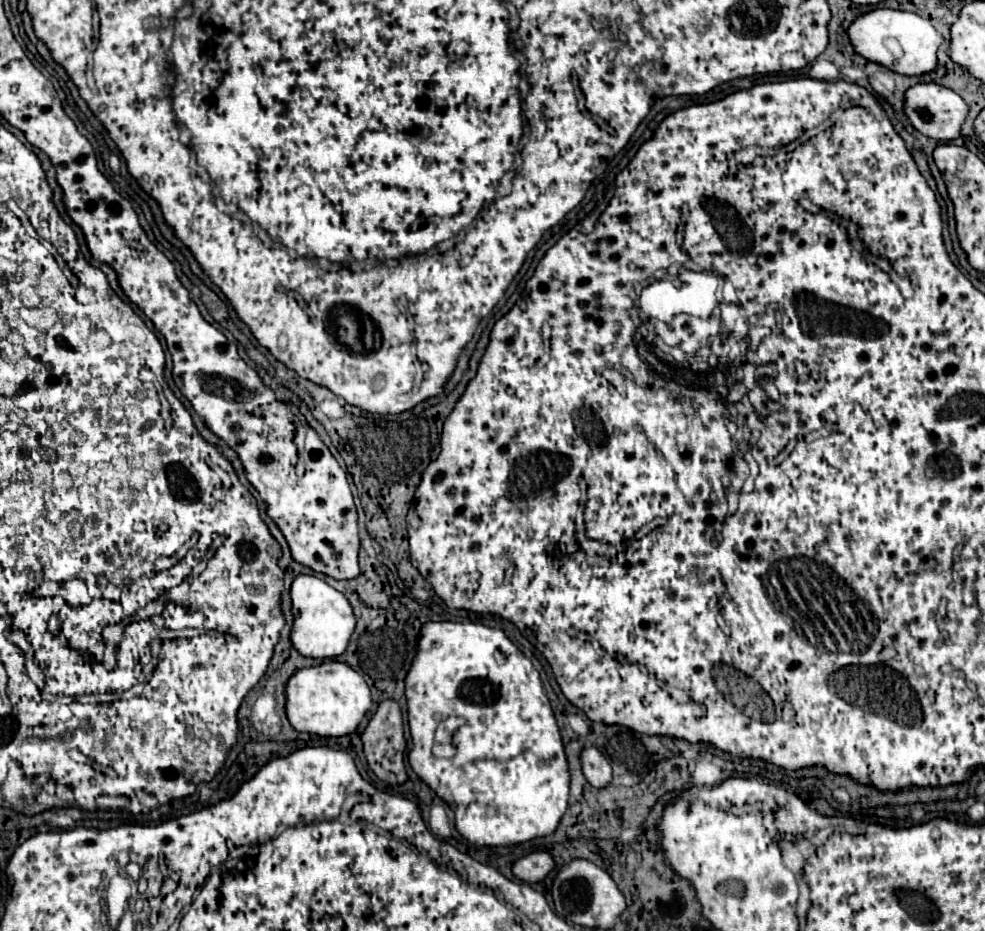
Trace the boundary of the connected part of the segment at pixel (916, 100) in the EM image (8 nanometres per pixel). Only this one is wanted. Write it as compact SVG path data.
M918 83L906 91L906 103L904 111L912 125L926 137L932 137L936 141L952 141L960 137L960 129L968 117L968 105L964 99L954 93L948 87L936 85L936 83Z

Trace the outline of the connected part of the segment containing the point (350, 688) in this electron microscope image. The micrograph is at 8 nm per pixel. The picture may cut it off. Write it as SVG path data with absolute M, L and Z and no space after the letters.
M324 661L322 665L300 669L286 683L286 715L296 731L320 737L344 737L358 729L370 707L370 687L352 667L340 661Z

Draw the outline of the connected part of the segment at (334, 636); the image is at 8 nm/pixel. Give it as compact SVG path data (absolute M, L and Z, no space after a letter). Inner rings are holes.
M298 575L290 589L292 611L294 611L294 629L292 629L292 645L304 655L314 659L336 659L346 647L352 631L356 627L356 617L348 599L330 587L326 581L314 575Z

